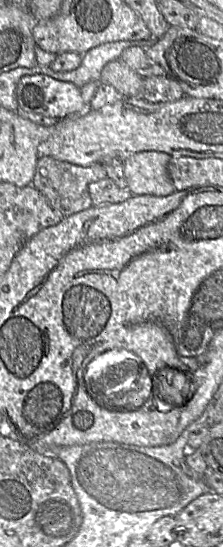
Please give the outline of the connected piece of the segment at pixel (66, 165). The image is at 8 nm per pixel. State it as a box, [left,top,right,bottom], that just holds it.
[31,155,107,216]

